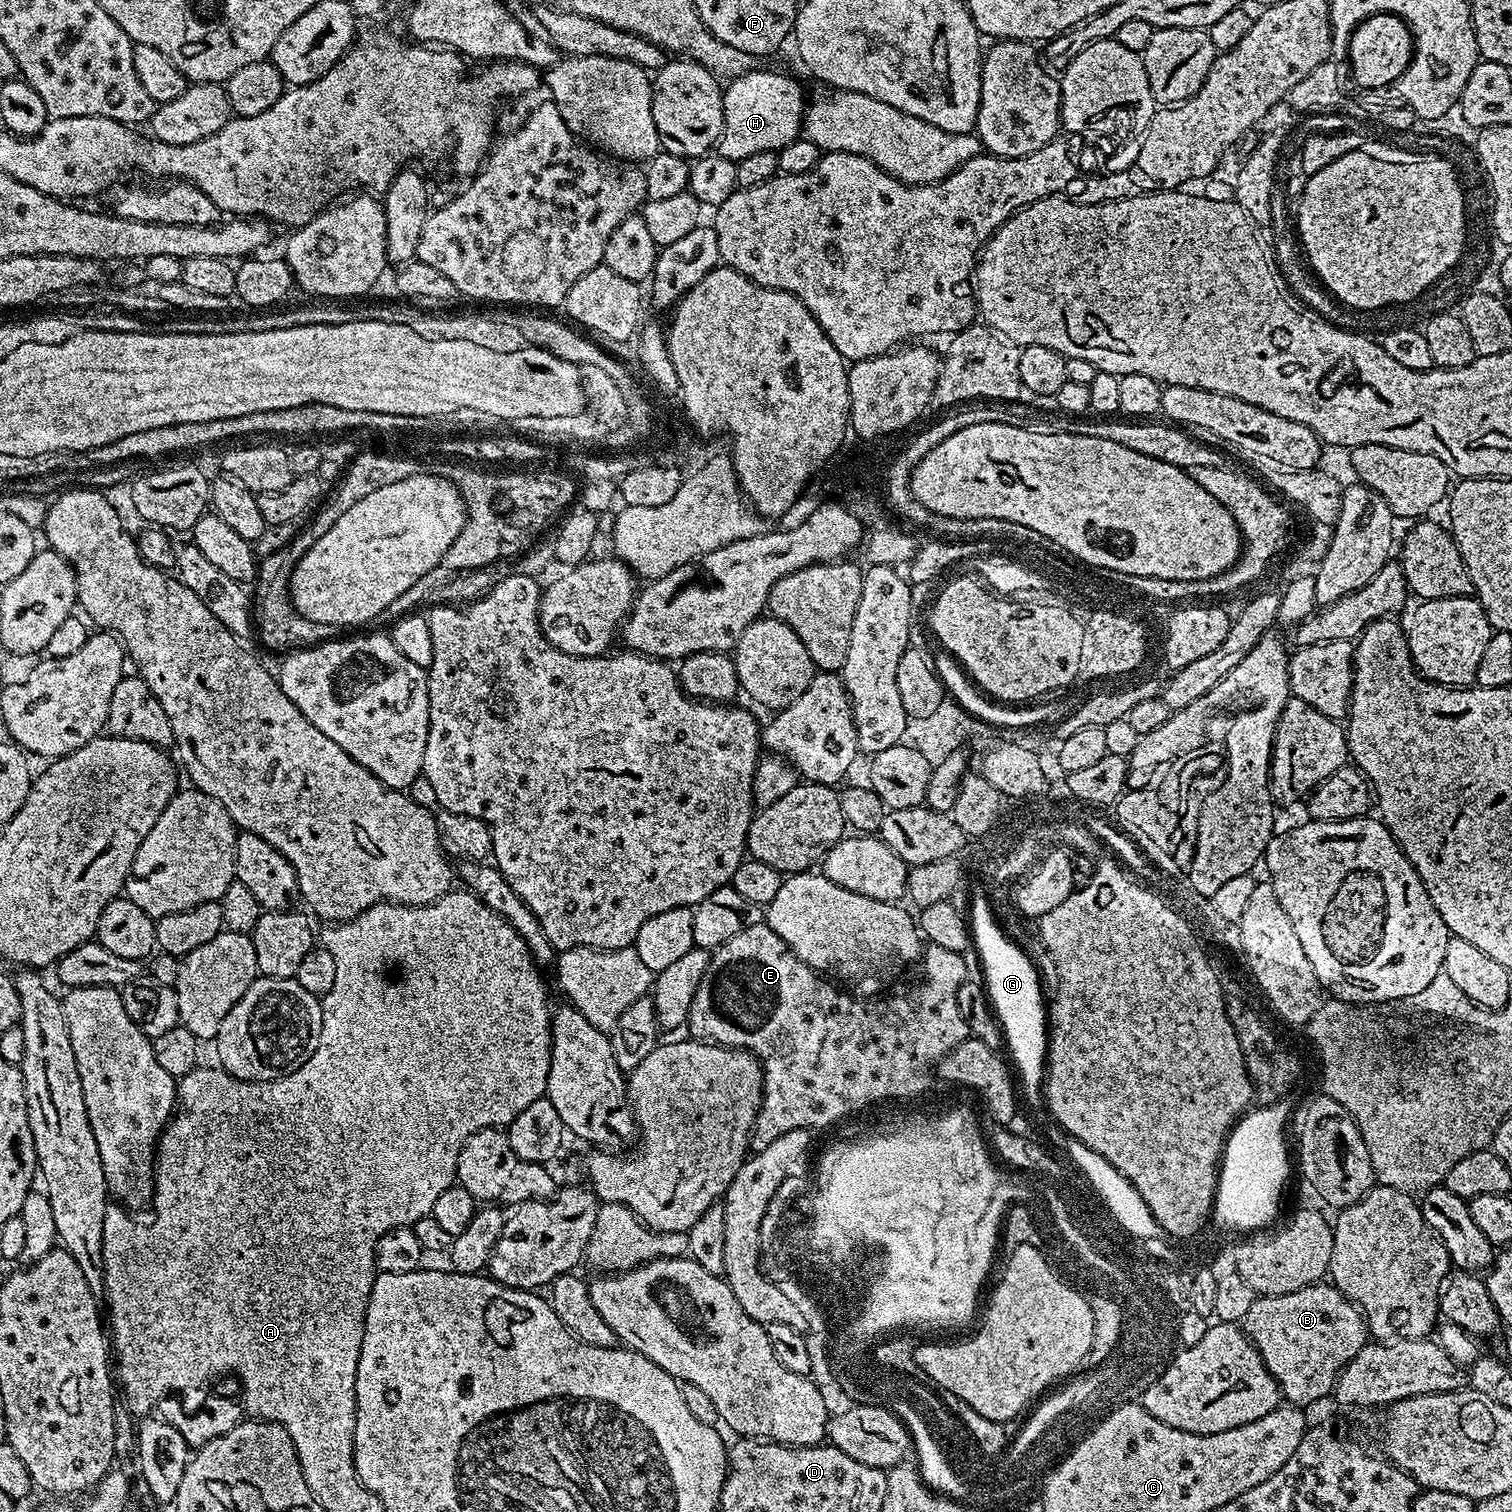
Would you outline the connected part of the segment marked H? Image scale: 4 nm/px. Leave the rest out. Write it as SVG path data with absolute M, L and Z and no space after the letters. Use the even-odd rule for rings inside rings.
M745 71L723 89L724 130L718 140L719 155L737 161L759 152L776 152L794 142L802 132L804 92L780 72Z

